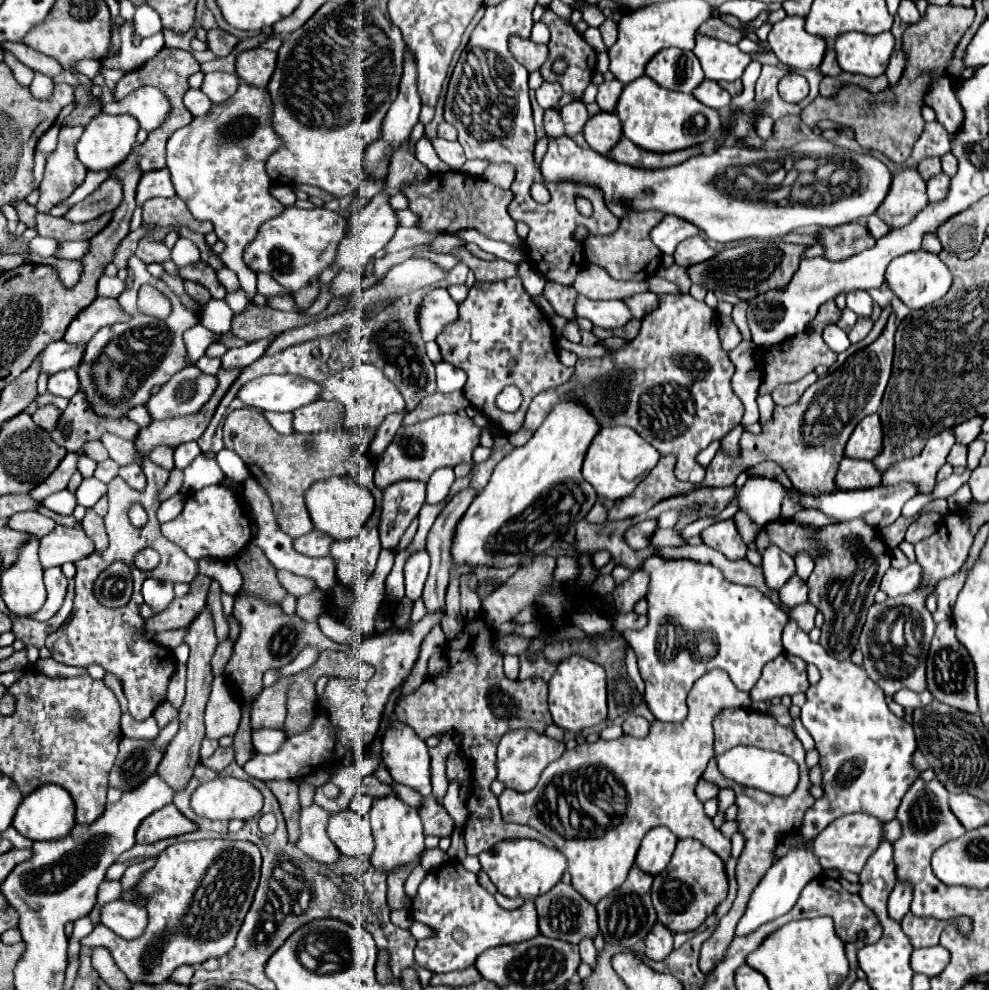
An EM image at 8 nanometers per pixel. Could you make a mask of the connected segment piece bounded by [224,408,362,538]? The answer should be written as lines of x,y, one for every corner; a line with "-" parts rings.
242,408
228,414
224,422
224,446
234,450
248,466
252,476
266,488
278,526
290,536
298,538
312,532
312,520
304,504
304,492
316,482
330,476
358,476
358,460
362,458
360,438
350,430
332,430
318,434
278,434
262,412

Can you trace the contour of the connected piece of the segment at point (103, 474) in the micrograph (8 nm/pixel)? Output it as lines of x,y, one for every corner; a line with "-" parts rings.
104,460
102,464
96,466
94,476
96,476
100,482
108,484
108,482
112,482
112,480
118,476
118,464
116,464
114,460

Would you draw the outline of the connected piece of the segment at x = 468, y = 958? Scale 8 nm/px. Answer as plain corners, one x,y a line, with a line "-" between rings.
448,862
438,872
430,872
418,886
418,894
412,902
412,916
436,930
436,936
420,940
414,956
416,964
430,972
452,972
472,966
488,948
500,944
516,944
538,936
538,916
532,900
516,910
504,910
496,904
494,896
488,894
476,880
476,874
468,872
460,862

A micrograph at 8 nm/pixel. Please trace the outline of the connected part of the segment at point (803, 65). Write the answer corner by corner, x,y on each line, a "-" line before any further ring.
786,16
782,22
772,26
768,34
768,46
786,66
794,70
808,70
820,66
826,40
816,34
808,34
804,30
802,16

